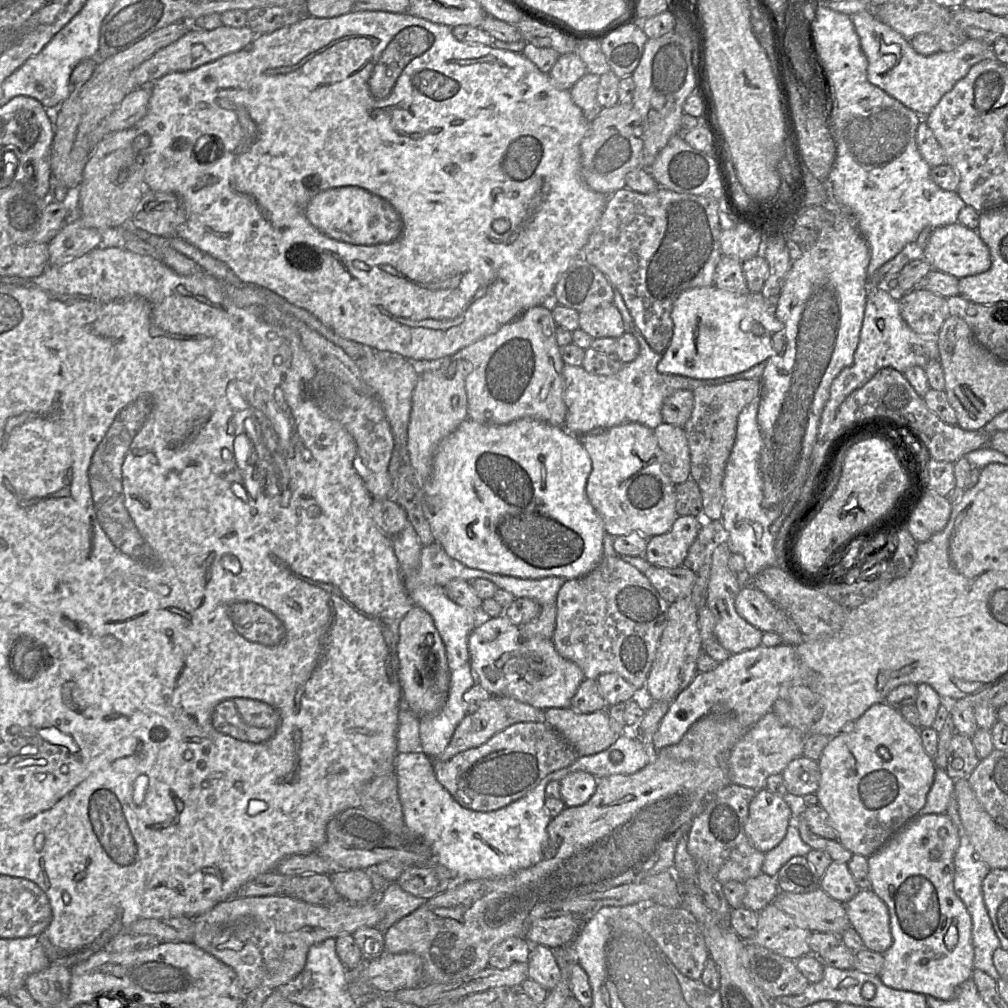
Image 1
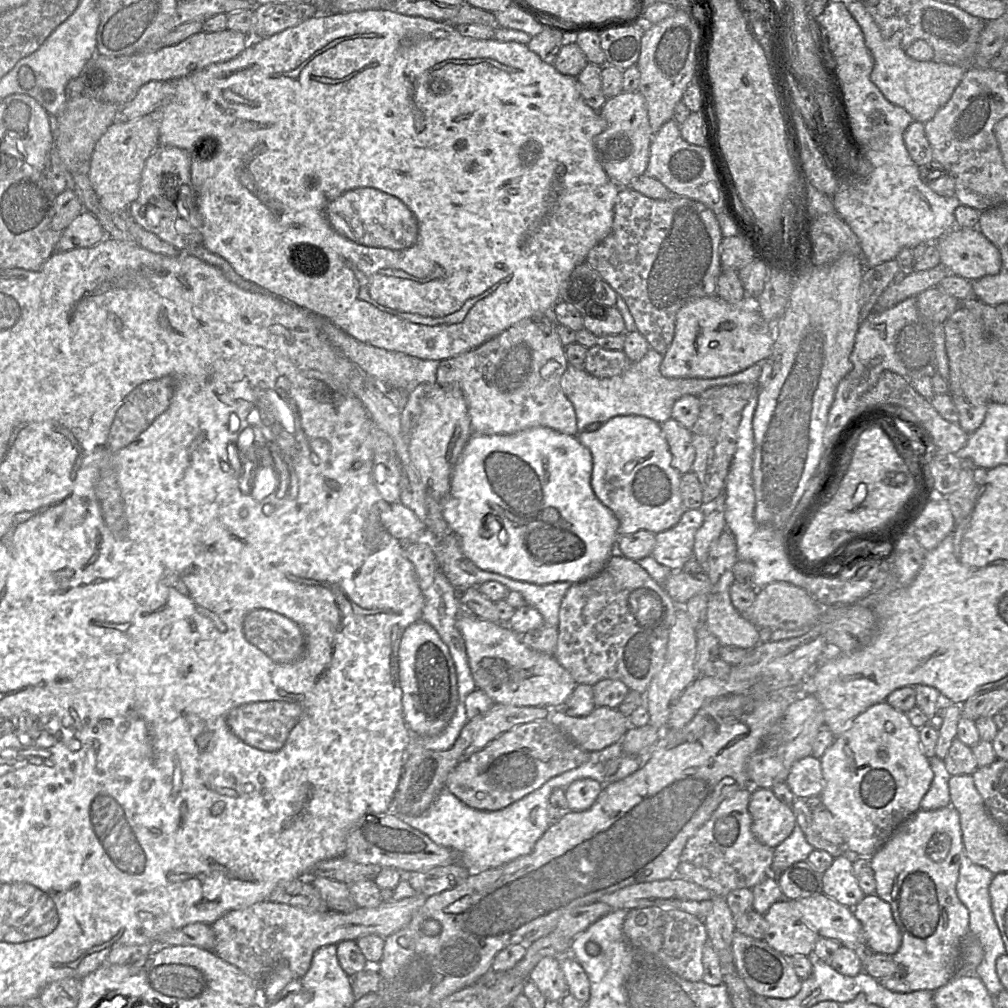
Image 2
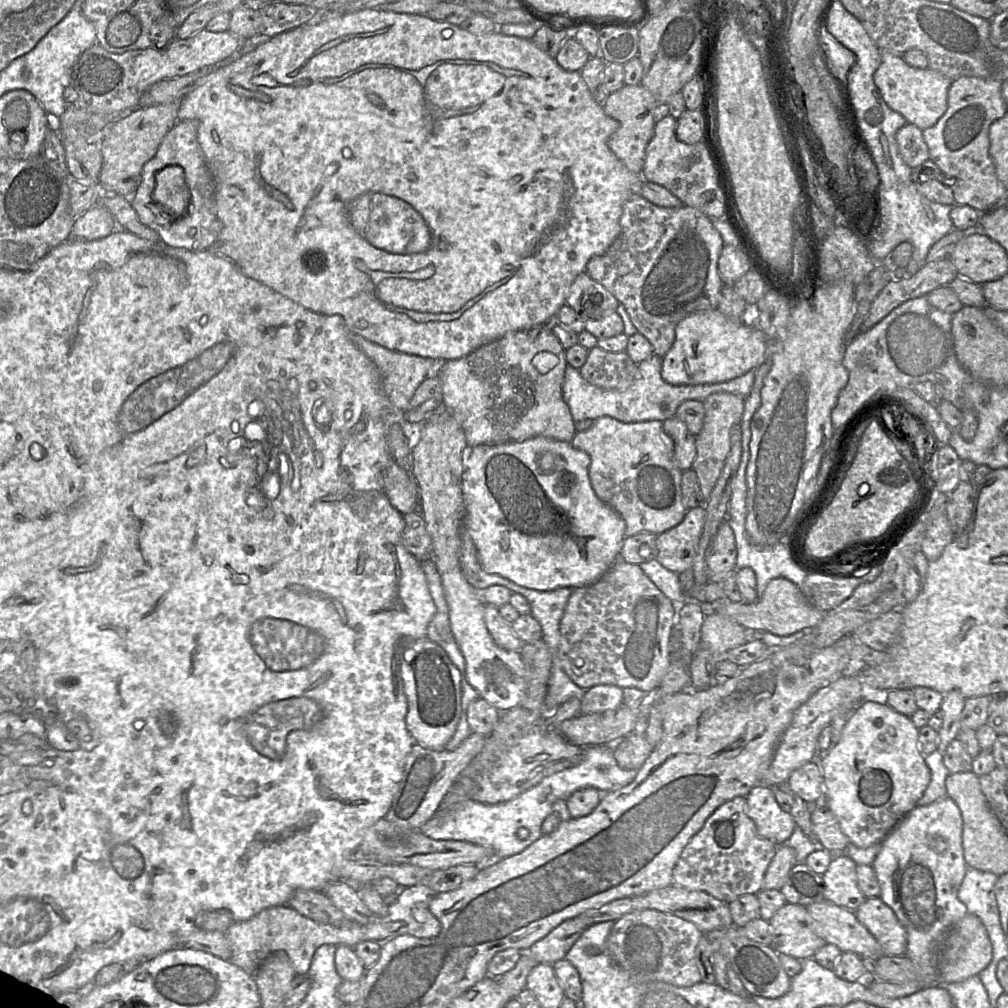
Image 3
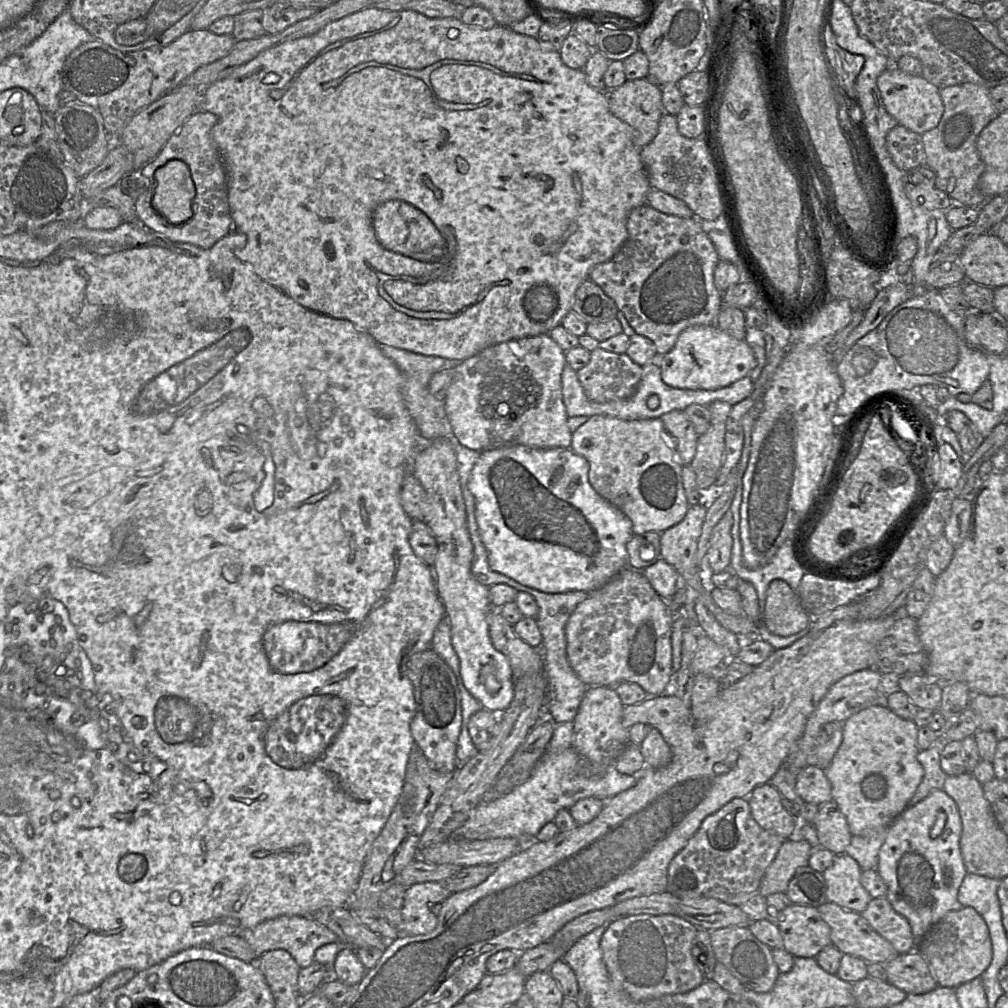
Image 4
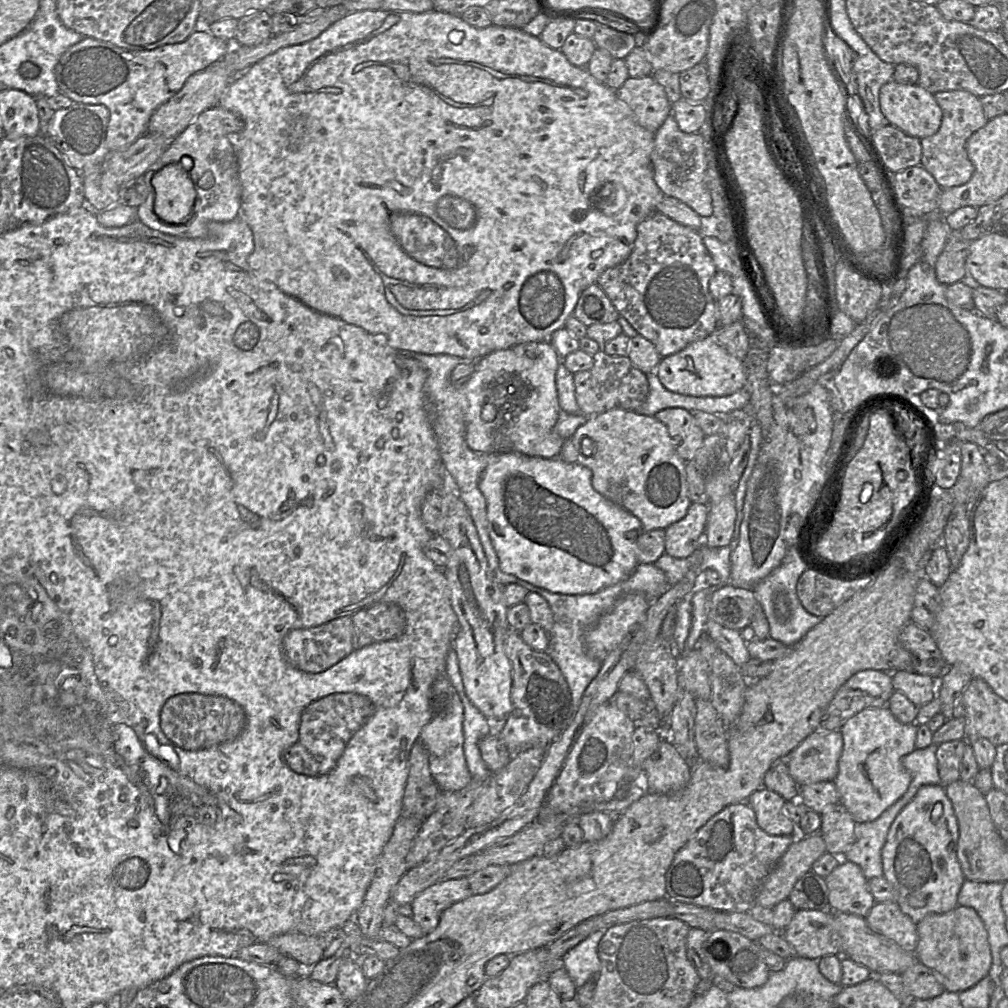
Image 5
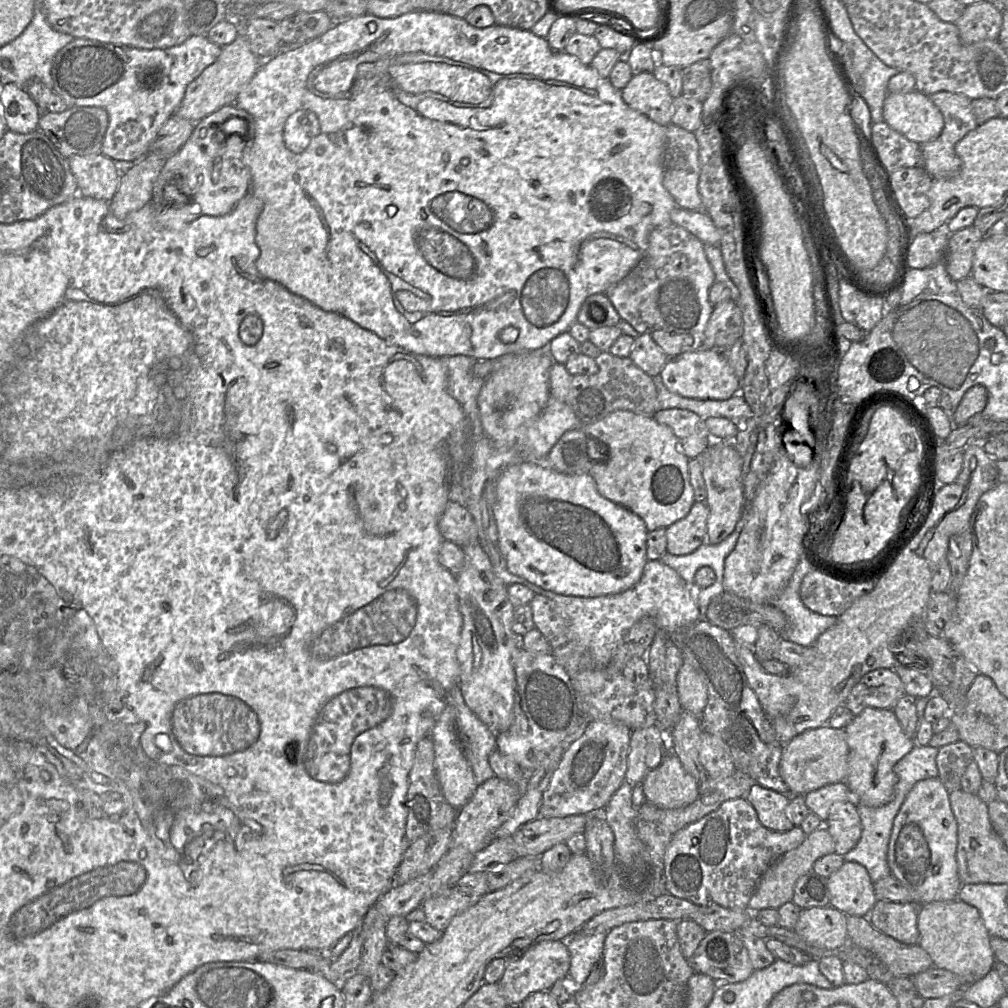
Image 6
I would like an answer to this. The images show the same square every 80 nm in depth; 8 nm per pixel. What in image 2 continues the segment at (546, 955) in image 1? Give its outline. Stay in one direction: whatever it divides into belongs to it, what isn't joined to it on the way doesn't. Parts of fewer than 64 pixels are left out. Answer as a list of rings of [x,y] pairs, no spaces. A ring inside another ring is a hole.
[[[544,957],[532,969],[528,977],[549,1002],[558,1004],[567,994],[568,987],[560,966],[560,958]]]

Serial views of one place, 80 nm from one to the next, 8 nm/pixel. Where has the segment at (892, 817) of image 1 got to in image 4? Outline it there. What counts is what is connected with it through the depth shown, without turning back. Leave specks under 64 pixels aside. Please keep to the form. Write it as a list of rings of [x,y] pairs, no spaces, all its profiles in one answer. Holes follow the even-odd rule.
[[[886,704],[855,713],[842,723],[843,740],[824,770],[831,784],[832,800],[844,814],[853,836],[888,829],[908,807],[924,776],[917,759],[919,727],[897,716]]]

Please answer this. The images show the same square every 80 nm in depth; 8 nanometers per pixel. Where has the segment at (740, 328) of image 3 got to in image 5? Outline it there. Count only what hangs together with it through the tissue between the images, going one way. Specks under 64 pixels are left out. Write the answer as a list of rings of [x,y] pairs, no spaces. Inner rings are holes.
[[[714,336],[694,341],[682,350],[662,357],[656,368],[656,375],[666,389],[690,396],[726,396],[746,384],[743,359],[731,355]]]

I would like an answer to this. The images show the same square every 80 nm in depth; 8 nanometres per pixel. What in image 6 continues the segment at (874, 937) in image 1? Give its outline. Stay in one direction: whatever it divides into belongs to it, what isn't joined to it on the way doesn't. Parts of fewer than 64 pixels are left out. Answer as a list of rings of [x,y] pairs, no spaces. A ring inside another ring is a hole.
[[[877,900],[868,919],[883,934],[907,945],[919,945],[917,914],[920,906]]]

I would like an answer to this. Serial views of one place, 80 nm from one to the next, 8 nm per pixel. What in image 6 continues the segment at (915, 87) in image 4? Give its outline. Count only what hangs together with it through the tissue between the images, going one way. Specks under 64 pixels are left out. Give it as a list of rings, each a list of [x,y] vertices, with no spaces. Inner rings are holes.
[[[917,90],[888,93],[882,112],[885,123],[920,145],[938,138],[944,127],[939,108],[928,95]]]

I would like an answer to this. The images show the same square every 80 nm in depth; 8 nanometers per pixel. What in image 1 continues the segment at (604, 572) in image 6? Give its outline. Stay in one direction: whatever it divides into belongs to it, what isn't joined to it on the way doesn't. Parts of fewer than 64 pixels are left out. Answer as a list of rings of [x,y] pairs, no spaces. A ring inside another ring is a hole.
[[[467,418],[464,420],[448,437],[446,437],[437,447],[436,452],[433,458],[433,465],[432,465],[432,472],[430,476],[424,481],[423,487],[423,510],[424,514],[431,526],[431,530],[434,536],[434,542],[440,544],[446,553],[458,560],[459,562],[463,563],[464,565],[475,568],[491,573],[496,574],[504,574],[510,576],[516,576],[519,578],[526,578],[526,579],[541,579],[549,576],[557,576],[557,577],[564,577],[566,579],[577,579],[589,574],[592,570],[594,570],[603,558],[603,538],[606,533],[605,526],[603,519],[600,517],[598,512],[590,503],[587,493],[586,493],[586,484],[588,481],[588,477],[592,471],[592,461],[588,452],[586,451],[585,447],[581,443],[580,439],[578,439],[577,435],[568,432],[565,427],[554,426],[547,422],[533,419],[533,418],[523,418],[512,423],[506,425],[488,425],[488,424],[481,424]]]

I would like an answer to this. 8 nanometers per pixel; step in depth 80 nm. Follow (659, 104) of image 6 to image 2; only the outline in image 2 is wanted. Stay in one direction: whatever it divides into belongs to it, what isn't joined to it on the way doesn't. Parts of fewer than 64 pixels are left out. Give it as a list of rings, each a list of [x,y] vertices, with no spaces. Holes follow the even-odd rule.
[[[621,92],[602,106],[599,114],[607,122],[606,129],[594,138],[597,158],[608,177],[619,186],[627,187],[635,178],[645,174],[653,133],[649,124],[643,95]]]

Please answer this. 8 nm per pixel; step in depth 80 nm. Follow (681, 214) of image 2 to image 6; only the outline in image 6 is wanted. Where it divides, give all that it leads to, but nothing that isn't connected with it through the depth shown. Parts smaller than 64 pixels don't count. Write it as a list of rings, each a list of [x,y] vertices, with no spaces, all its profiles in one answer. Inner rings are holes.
[[[672,223],[659,226],[650,233],[647,249],[638,264],[604,294],[622,320],[629,323],[640,335],[649,334],[667,357],[675,357],[701,347],[714,309],[709,300],[709,289],[715,281],[715,273],[705,253],[705,244],[685,228]]]

